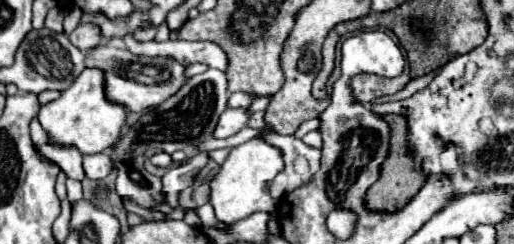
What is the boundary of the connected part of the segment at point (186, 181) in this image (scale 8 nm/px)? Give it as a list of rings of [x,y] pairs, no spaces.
[[[199,153],[193,159],[181,163],[177,169],[175,167],[167,169],[167,173],[161,177],[161,183],[163,183],[163,189],[161,191],[165,195],[165,205],[169,205],[173,209],[181,209],[179,207],[179,201],[177,201],[179,199],[179,193],[183,189],[191,187],[195,175],[199,173],[201,167],[207,165],[207,161],[209,161],[207,153]]]

